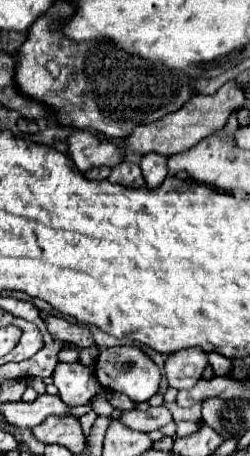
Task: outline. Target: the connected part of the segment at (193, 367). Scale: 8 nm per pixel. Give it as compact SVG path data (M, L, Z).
M183 349L167 357L165 375L171 387L191 389L209 365L207 355L201 349Z

